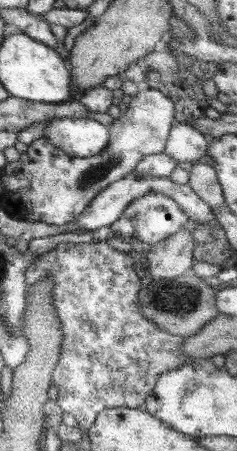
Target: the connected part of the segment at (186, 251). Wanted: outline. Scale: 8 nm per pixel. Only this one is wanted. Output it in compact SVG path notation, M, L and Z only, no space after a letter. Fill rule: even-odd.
M181 230L153 245L143 258L153 280L174 280L191 270L196 261L194 232Z

